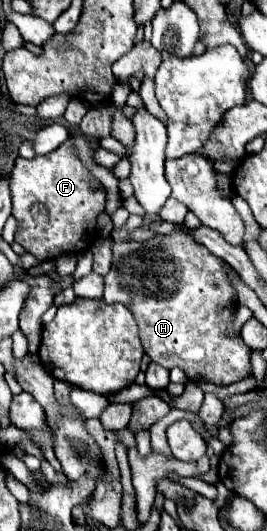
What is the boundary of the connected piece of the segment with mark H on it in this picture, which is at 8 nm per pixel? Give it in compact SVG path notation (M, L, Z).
M184 232L156 236L146 242L114 242L112 270L104 276L106 304L124 304L136 318L144 352L152 362L172 370L180 368L194 382L232 384L250 376L250 348L232 334L232 316L238 308L236 292L226 280L220 260Z

